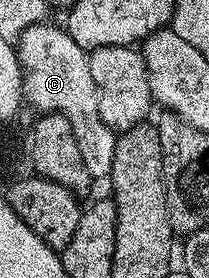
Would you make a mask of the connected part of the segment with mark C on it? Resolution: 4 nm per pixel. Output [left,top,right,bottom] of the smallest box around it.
[17,21,116,180]

